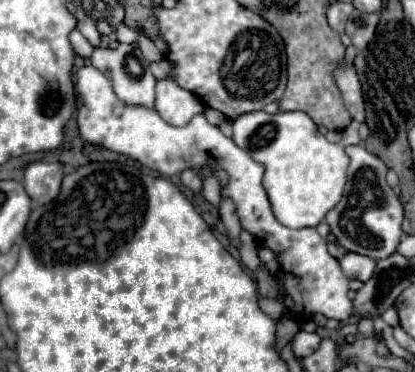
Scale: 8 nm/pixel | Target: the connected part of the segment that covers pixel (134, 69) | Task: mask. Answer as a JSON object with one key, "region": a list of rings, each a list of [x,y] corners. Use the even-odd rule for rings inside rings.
{"region":[[[119,44],[117,48],[95,48],[91,54],[91,64],[103,70],[113,80],[113,90],[117,98],[125,104],[139,104],[153,108],[155,104],[155,78],[149,70],[149,60],[141,56],[141,50],[131,44]]]}

